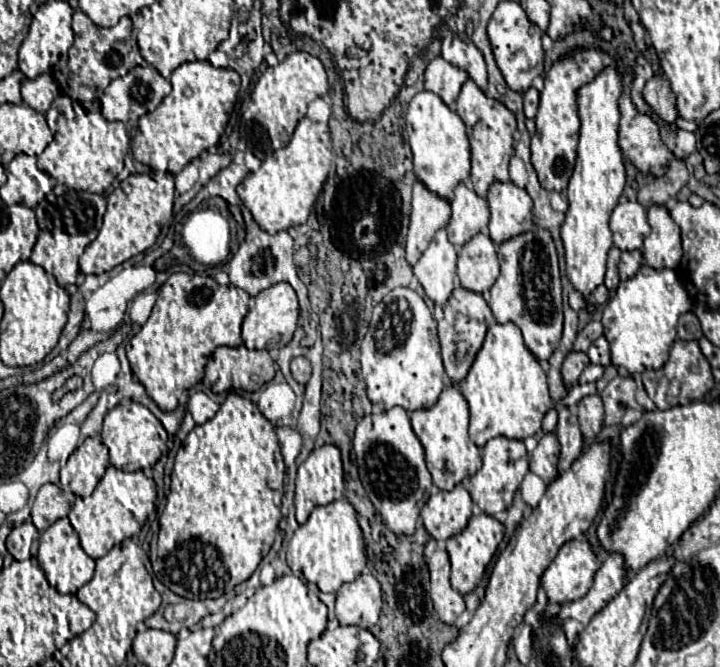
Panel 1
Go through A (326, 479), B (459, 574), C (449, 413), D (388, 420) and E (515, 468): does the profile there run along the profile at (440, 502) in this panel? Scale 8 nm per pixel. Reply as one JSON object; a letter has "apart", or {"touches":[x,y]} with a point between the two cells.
{"A":"apart","B":{"touches":[462,530]},"C":{"touches":[447,489]},"D":{"touches":[424,505]},"E":{"touches":[472,499]}}

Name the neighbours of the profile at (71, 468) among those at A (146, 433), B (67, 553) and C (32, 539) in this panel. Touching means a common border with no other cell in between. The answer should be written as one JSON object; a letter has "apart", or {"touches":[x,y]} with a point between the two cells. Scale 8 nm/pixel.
{"A":{"touches":[107,449]},"B":"apart","C":"apart"}

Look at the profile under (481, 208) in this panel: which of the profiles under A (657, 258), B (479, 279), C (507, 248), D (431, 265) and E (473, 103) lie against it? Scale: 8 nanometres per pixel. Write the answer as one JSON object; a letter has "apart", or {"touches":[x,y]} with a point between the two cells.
{"A":"apart","B":{"touches":[472,237]},"C":"apart","D":{"touches":[450,241]},"E":{"touches":[476,192]}}

